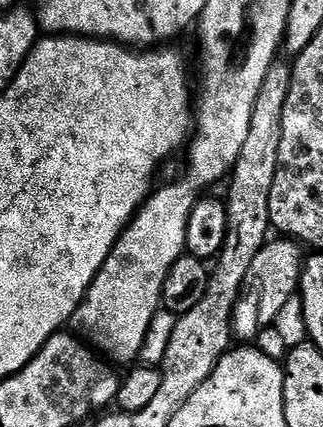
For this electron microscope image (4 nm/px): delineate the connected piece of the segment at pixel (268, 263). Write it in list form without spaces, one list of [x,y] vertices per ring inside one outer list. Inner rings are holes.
[[[279,237],[276,240],[276,243],[274,240],[265,244],[261,253],[253,257],[249,273],[245,273],[243,291],[231,318],[231,329],[236,340],[255,341],[266,327],[268,330],[274,324],[277,313],[285,309],[285,301],[296,298],[299,280],[303,278],[304,248],[290,237]]]

